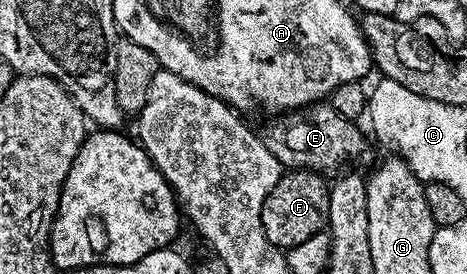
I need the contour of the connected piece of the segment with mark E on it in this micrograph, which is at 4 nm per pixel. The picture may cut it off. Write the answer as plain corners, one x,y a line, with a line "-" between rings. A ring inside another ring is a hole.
329,102
315,103
293,112
289,118
275,119
278,120
264,131
264,138
268,149
282,162
283,168
337,172
347,166
346,159
358,159
366,151
366,139
358,128
359,124
337,115

